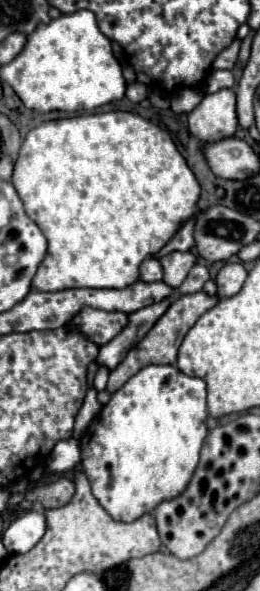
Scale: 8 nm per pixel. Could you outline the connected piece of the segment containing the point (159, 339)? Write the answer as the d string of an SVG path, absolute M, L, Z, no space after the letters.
M199 291L199 293L191 293L191 295L183 295L179 299L175 299L171 303L171 309L167 309L167 313L153 325L153 329L127 353L127 357L109 373L109 381L107 381L107 391L115 393L117 389L121 389L121 385L125 385L125 381L129 377L133 377L139 369L155 363L155 365L175 365L177 359L177 349L185 337L185 333L195 325L195 321L209 311L213 305L217 303L217 297L209 297L207 293Z

